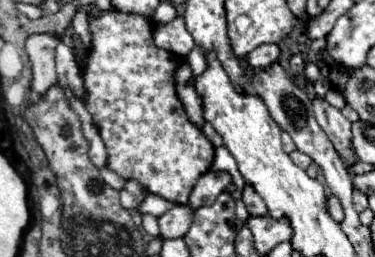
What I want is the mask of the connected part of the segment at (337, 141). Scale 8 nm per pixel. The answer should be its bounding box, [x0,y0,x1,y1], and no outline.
[312,97,356,163]

